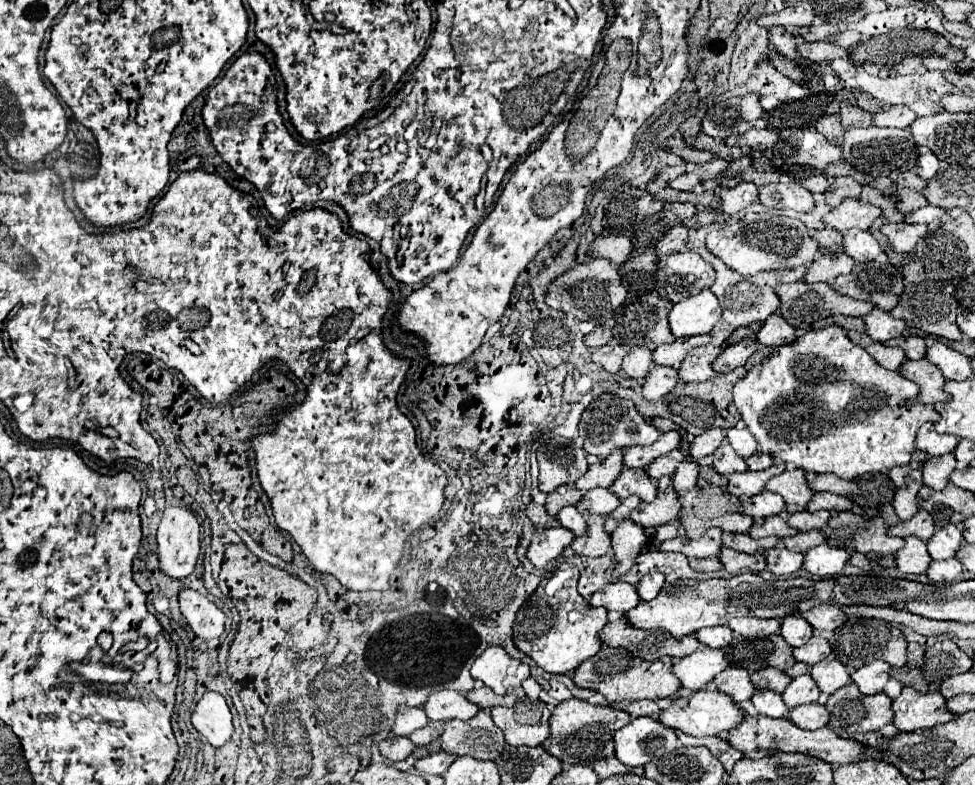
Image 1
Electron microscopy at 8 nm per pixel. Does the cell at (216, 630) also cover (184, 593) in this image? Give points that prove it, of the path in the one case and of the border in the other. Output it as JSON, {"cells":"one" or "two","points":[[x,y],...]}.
{"cells":"one","points":[[217,624],[203,602]]}

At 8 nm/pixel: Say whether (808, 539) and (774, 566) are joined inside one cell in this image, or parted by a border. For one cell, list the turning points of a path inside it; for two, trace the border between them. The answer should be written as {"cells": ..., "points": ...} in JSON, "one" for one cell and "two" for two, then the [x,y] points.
{"cells":"two","points":[[780,543],[782,545],[785,545],[785,548],[788,548],[793,552],[800,552],[801,554],[803,554]]}

